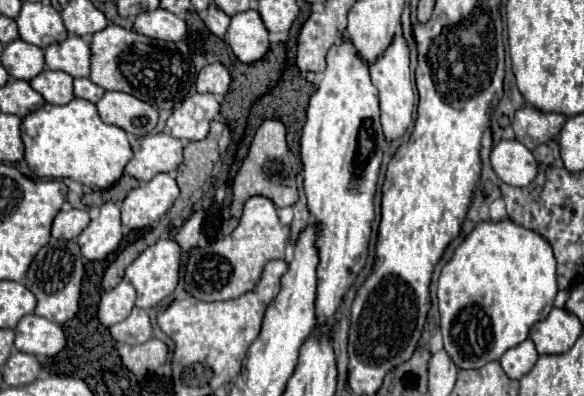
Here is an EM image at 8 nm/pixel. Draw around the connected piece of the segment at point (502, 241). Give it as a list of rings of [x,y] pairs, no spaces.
[[[510,218],[498,222],[478,222],[474,230],[456,246],[450,262],[440,272],[438,302],[444,350],[460,370],[482,368],[490,360],[500,360],[508,348],[514,348],[528,338],[532,324],[550,314],[556,292],[556,260],[546,238],[538,236],[538,232],[530,228],[514,224]]]

